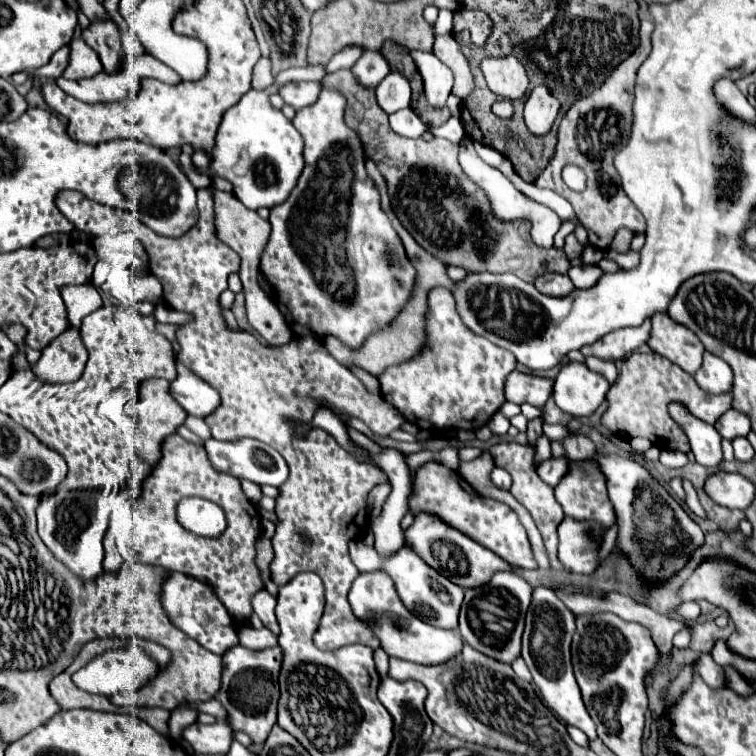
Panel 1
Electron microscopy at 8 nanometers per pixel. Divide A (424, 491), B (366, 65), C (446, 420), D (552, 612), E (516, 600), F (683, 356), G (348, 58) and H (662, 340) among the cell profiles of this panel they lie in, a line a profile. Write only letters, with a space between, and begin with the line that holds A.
A
B
C
D
E
F H
G

